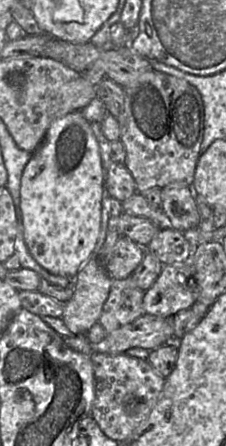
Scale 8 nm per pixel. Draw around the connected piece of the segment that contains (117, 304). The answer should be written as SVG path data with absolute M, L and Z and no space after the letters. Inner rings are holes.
M130 276L121 280L112 279L110 293L103 305L102 312L98 320L105 332L109 334L142 316L144 314L144 295L145 292L136 285Z

